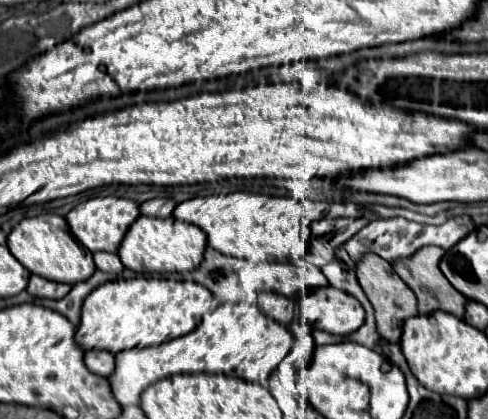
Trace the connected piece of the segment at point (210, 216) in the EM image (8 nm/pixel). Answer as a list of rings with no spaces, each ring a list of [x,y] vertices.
[[[238,191],[185,200],[173,210],[173,216],[199,226],[207,234],[207,244],[221,254],[253,262],[291,262],[291,250],[301,240],[299,220],[303,218],[303,208],[295,198],[273,198]]]

